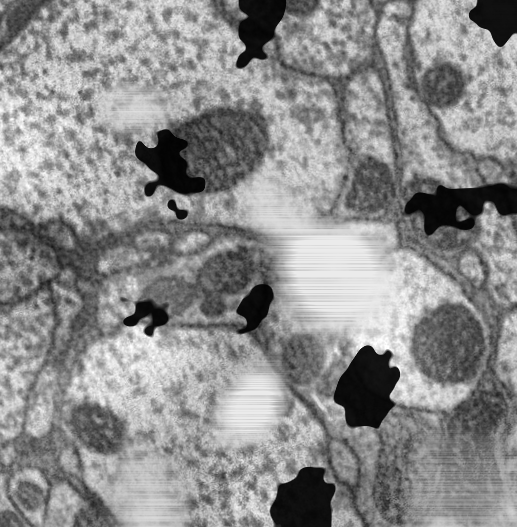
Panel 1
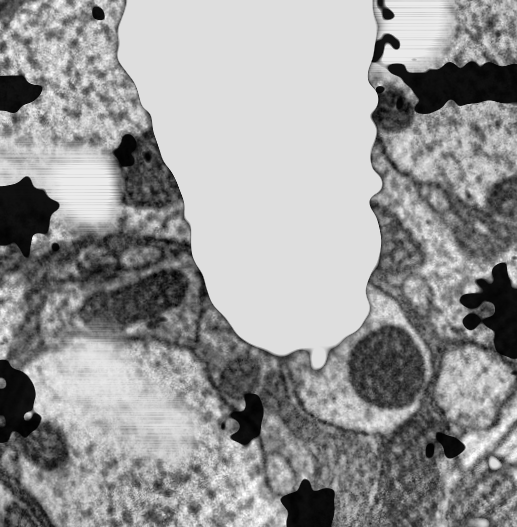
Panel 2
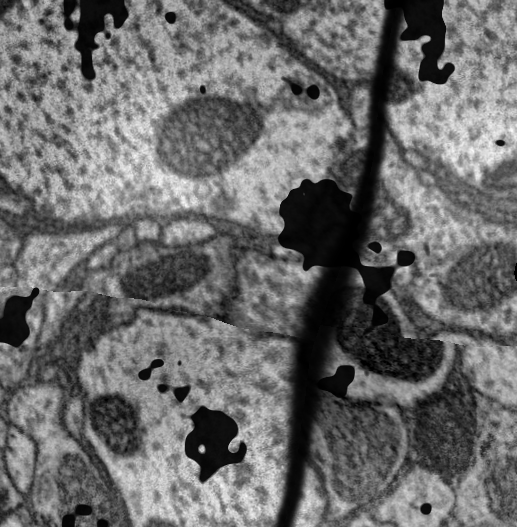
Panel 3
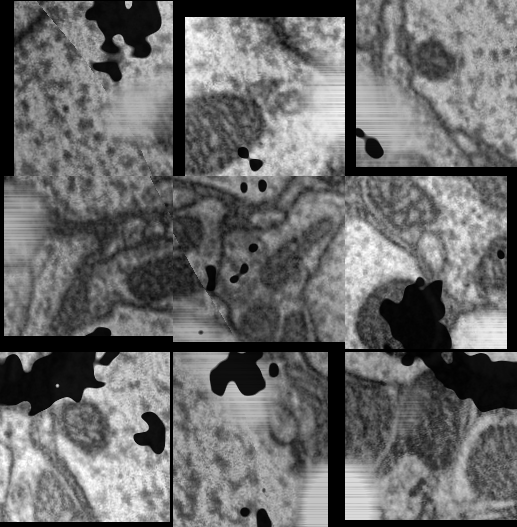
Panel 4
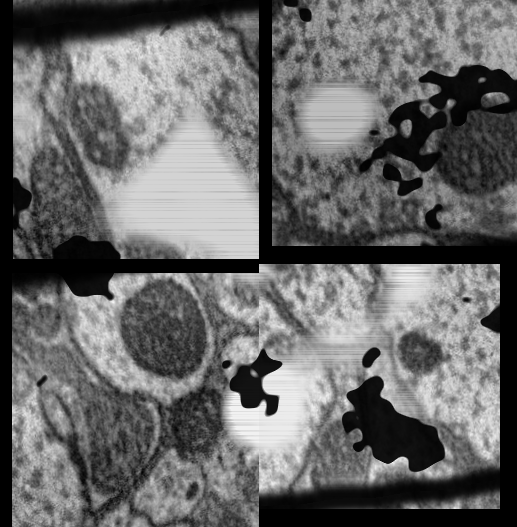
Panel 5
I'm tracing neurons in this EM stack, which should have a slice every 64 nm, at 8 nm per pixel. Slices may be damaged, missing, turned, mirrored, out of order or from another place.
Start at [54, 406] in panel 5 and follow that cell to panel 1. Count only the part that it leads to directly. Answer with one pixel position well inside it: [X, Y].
[346, 464]

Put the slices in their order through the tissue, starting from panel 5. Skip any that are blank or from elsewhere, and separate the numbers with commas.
5, 3, 4, 2, 1

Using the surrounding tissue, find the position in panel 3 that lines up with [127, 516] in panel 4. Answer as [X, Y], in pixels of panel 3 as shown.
[153, 508]

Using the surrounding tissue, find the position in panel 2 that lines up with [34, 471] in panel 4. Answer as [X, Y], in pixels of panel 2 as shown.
[1, 496]

